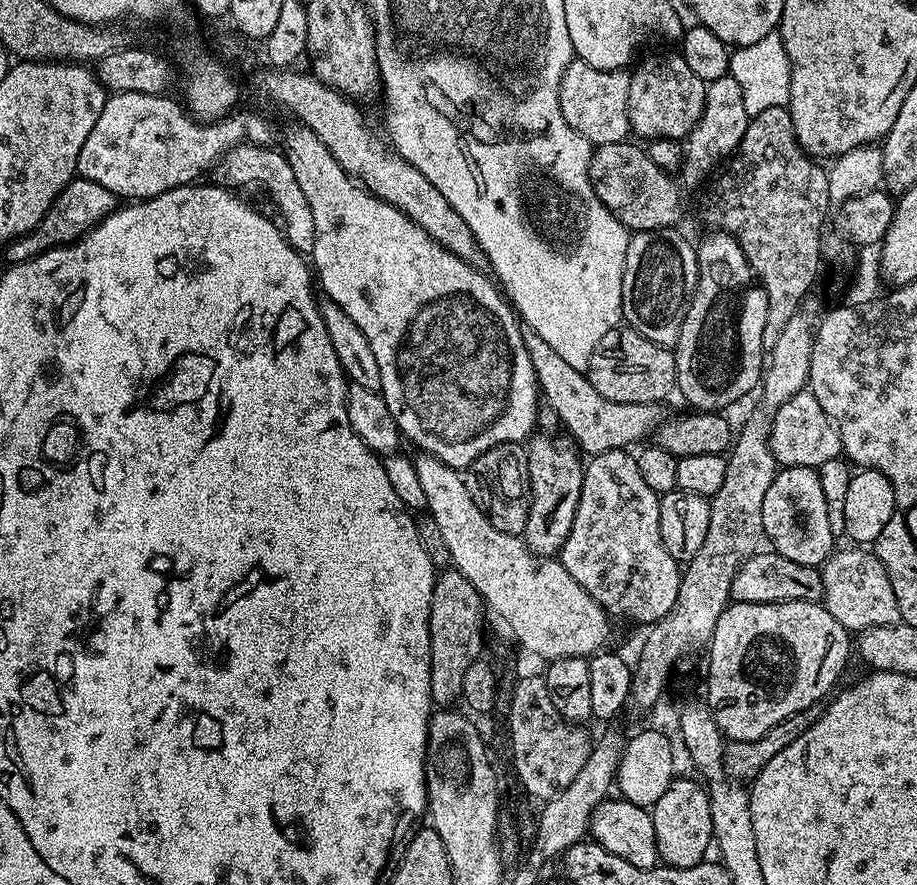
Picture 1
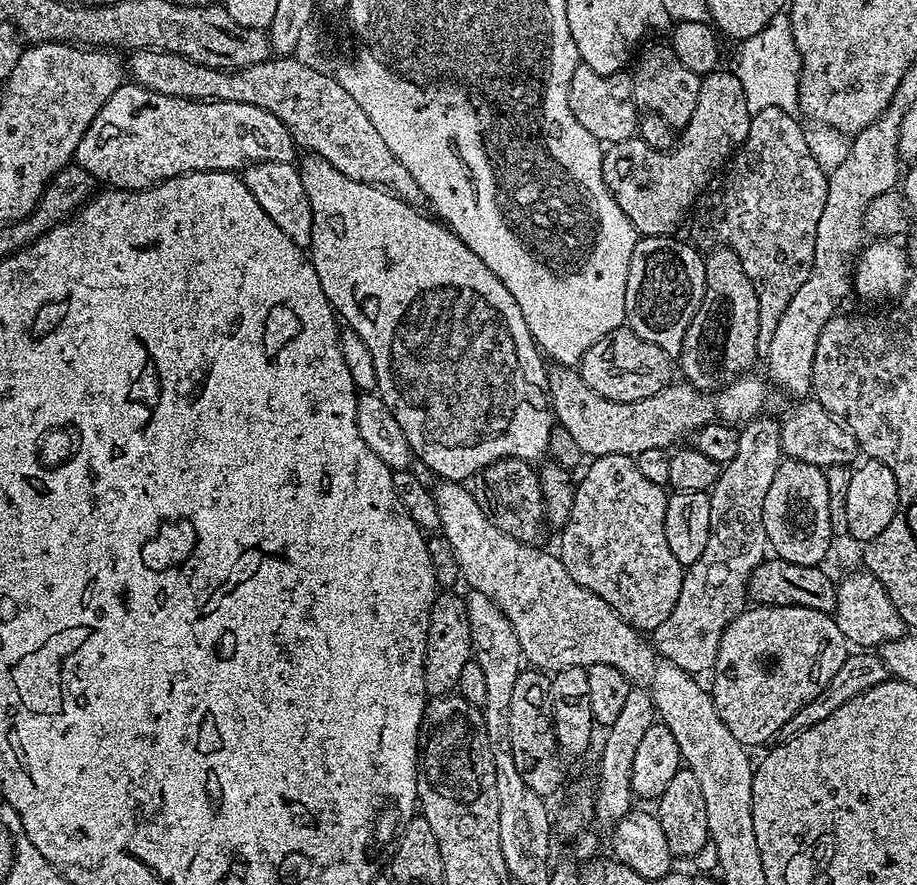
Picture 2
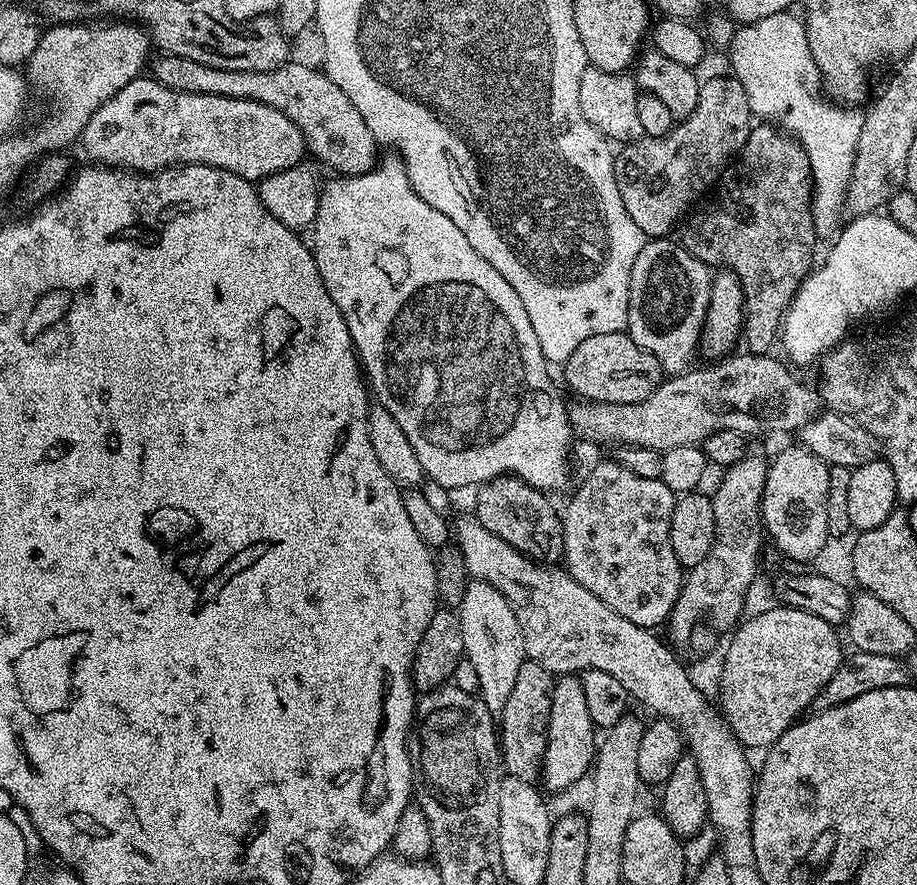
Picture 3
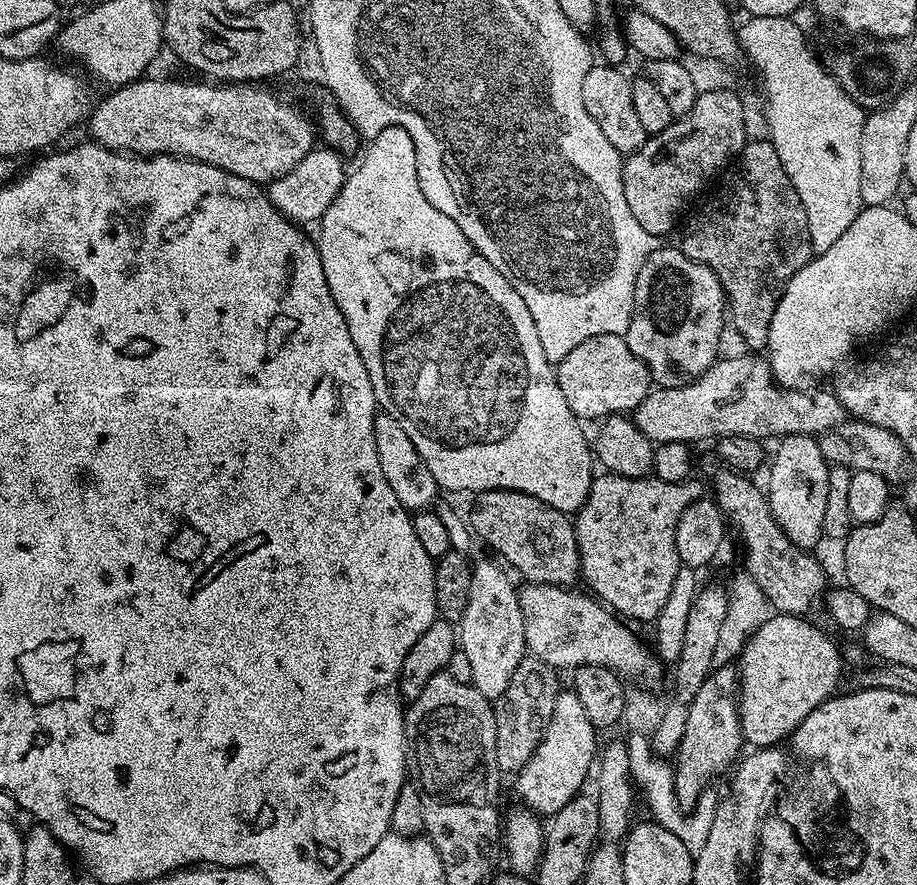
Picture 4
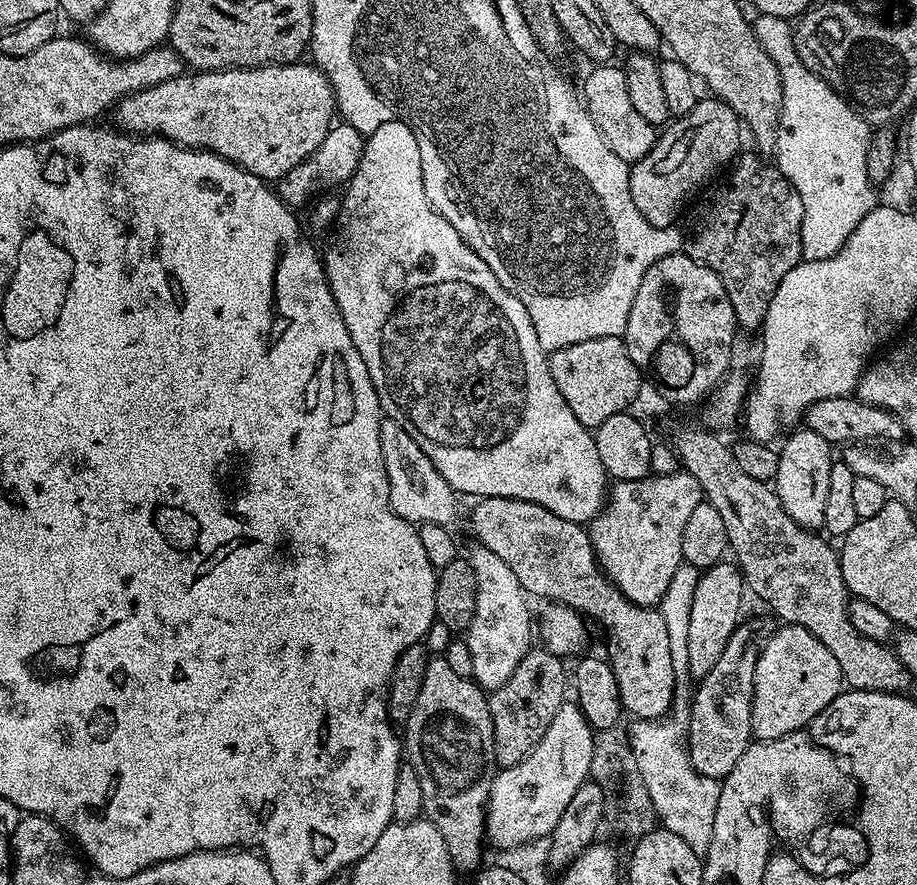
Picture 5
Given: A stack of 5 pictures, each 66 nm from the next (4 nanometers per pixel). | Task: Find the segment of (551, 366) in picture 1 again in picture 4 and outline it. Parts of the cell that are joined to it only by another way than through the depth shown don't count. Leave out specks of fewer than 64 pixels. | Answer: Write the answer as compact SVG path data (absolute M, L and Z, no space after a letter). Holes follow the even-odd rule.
M744 355L748 356L732 356L729 360L717 359L716 363L711 364L698 379L686 386L657 387L649 392L648 397L634 409L634 419L638 430L642 430L642 434L646 434L646 438L650 438L653 445L682 442L689 446L696 446L699 440L715 442L722 436L783 438L802 434L819 438L825 432L829 432L831 428L836 428L839 424L844 423L846 413L842 402L836 397L835 391L820 392L821 390L816 390L811 392L785 388L776 383L776 377L772 374L772 366L763 355Z

